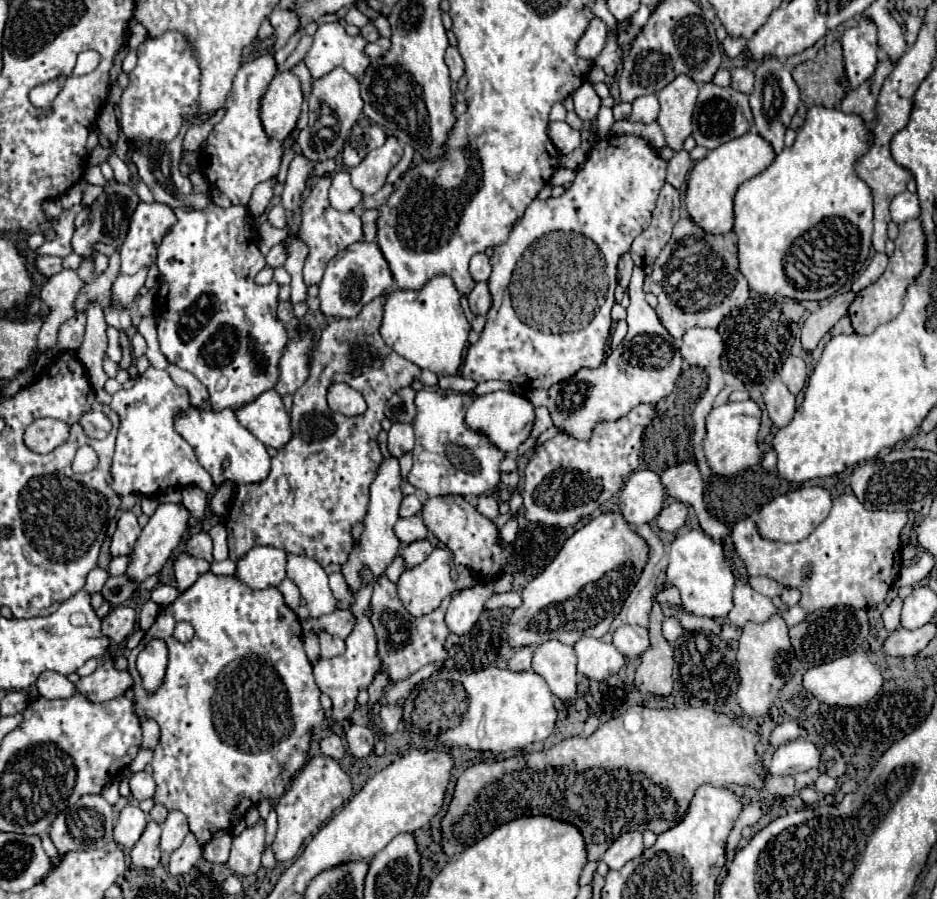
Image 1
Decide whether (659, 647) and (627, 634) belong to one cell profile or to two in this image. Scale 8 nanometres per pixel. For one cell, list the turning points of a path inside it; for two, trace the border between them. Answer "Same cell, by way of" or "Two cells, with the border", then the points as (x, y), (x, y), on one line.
Two cells, with the border (648, 629), (650, 645)

